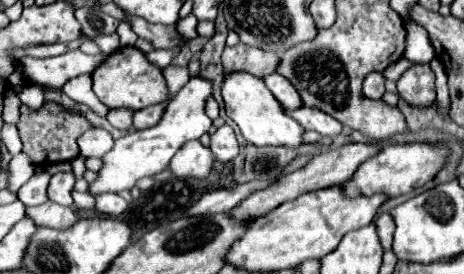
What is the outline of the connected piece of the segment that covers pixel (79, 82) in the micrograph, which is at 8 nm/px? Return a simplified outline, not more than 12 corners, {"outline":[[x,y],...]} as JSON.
{"outline":[[90,73],[62,87],[70,99],[106,117],[108,109],[92,93]]}

